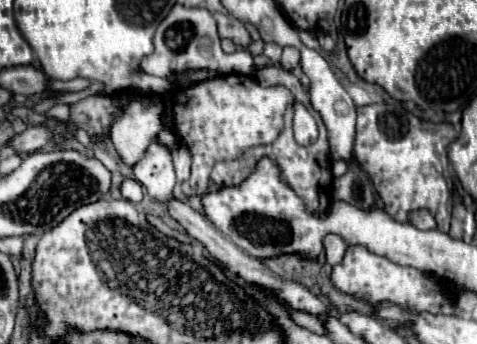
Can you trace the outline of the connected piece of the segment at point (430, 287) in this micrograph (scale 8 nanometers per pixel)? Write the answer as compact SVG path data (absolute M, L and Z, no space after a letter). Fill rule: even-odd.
M350 244L346 248L344 260L340 264L336 264L332 270L332 282L340 292L350 294L356 300L364 300L364 302L372 302L372 304L388 300L388 302L400 304L400 306L416 310L416 312L434 312L434 314L452 314L454 312L452 292L448 290L448 294L446 294L446 288L442 282L438 282L430 274L424 274L410 266L394 264L392 260L372 254L364 246L358 246L358 244Z

